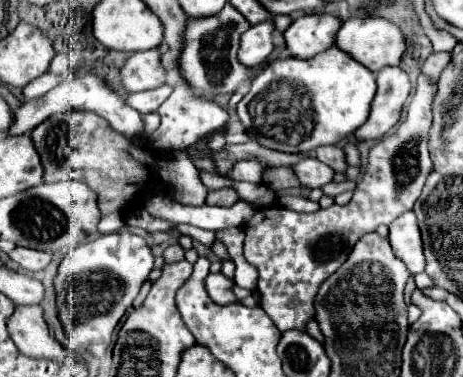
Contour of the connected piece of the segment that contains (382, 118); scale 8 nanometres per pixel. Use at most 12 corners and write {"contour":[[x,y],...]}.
{"contour":[[399,68],[377,74],[357,140],[379,140],[399,122],[411,84]]}

